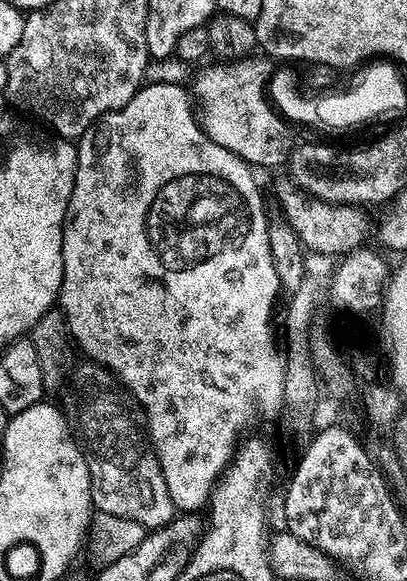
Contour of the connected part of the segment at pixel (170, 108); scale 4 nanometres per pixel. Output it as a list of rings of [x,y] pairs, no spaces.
[[[144,84],[144,89],[139,89],[127,102],[124,103],[120,109],[112,108],[103,117],[100,117],[97,124],[88,129],[82,137],[78,138],[77,148],[79,154],[77,155],[77,171],[75,172],[75,182],[73,183],[73,195],[69,199],[69,207],[67,208],[67,218],[63,220],[63,282],[59,288],[59,300],[57,302],[58,308],[63,310],[67,316],[67,322],[71,328],[71,336],[74,344],[80,350],[83,349],[88,353],[90,360],[96,365],[102,365],[104,369],[111,370],[116,374],[124,386],[128,389],[140,405],[143,406],[147,415],[147,428],[151,434],[151,441],[155,444],[156,452],[159,454],[159,462],[163,467],[163,474],[165,475],[165,487],[169,487],[169,499],[173,499],[176,510],[179,511],[199,511],[208,504],[211,500],[211,491],[215,488],[215,483],[219,479],[219,474],[226,469],[227,464],[234,457],[237,448],[237,442],[240,440],[243,428],[251,421],[251,416],[260,409],[267,417],[280,416],[284,412],[283,408],[283,395],[282,391],[285,388],[285,369],[286,359],[284,357],[284,350],[275,342],[275,329],[271,326],[271,312],[275,309],[275,300],[281,297],[281,290],[279,287],[279,280],[277,279],[277,271],[273,271],[273,255],[269,251],[269,235],[267,234],[267,222],[269,217],[261,217],[259,219],[259,231],[253,231],[253,235],[249,233],[247,241],[243,243],[241,249],[225,249],[223,251],[223,213],[225,209],[229,209],[235,203],[235,195],[231,189],[227,189],[223,185],[223,153],[225,147],[221,147],[217,143],[213,143],[213,139],[209,139],[207,130],[203,128],[202,124],[197,120],[197,109],[193,104],[193,97],[190,92],[182,85],[154,85]]]

